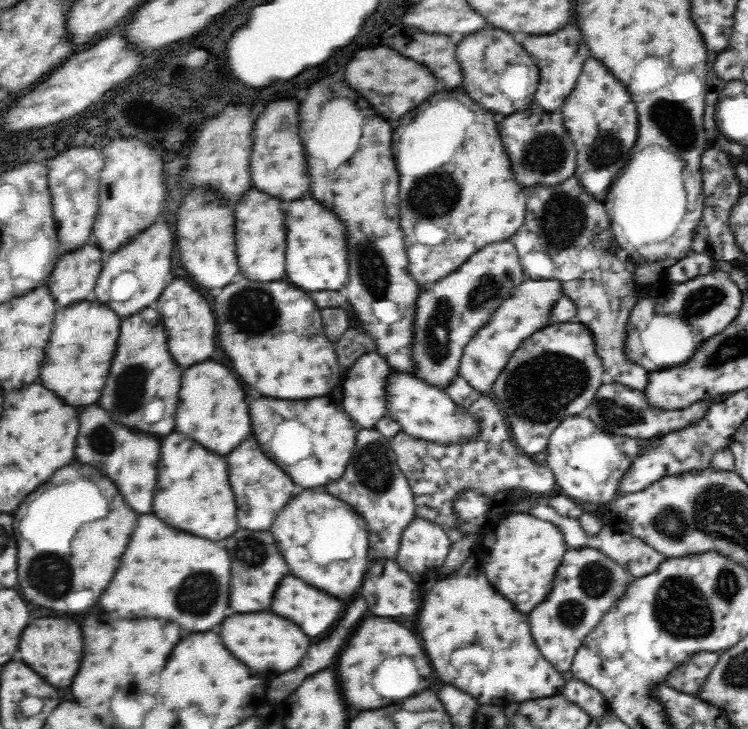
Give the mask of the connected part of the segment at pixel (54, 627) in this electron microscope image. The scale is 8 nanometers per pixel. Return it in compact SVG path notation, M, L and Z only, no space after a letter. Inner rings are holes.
M38 618L24 629L18 650L22 662L38 672L46 682L54 686L68 686L80 670L80 662L84 658L84 638L80 626L74 624L74 620Z

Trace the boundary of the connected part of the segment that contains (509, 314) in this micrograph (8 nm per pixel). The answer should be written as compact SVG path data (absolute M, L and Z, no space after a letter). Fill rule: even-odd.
M526 276L524 282L510 292L510 297L500 304L488 322L464 346L459 374L472 388L491 393L494 380L510 360L512 352L524 342L524 339L550 324L552 307L555 307L554 304L564 297L562 286L562 281L555 278L532 280Z

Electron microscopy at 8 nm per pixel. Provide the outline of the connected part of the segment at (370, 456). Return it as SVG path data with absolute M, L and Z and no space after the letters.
M360 430L356 438L356 454L348 464L344 476L330 486L326 492L350 504L362 516L369 532L369 560L394 559L407 526L417 517L415 496L405 475L396 466L396 456L389 446L390 439L376 430Z

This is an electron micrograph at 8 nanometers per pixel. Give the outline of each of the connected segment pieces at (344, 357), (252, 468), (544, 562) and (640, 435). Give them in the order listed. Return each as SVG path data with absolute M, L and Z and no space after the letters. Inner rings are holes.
M350 328L338 342L336 342L336 354L342 370L348 370L356 364L356 360L364 354L376 352L376 341L365 331L360 332Z
M250 436L244 440L236 450L232 450L228 456L228 468L230 468L230 484L236 494L238 504L238 524L240 528L248 530L268 530L278 516L278 512L290 502L294 496L294 482L290 476L276 466L258 446L256 438Z
M529 512L508 514L498 523L482 532L488 552L485 552L484 570L494 588L512 600L520 612L530 612L543 603L555 583L561 560L568 550L562 531L552 522L536 518Z
M608 380L596 392L585 415L603 432L639 439L645 443L662 434L684 429L686 424L702 418L711 402L694 403L691 407L677 411L664 410L662 407L651 405L644 392Z

